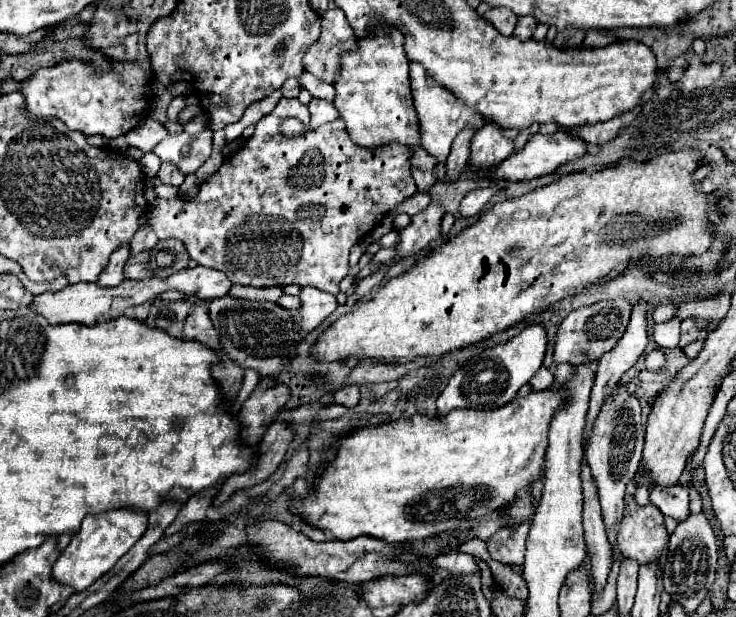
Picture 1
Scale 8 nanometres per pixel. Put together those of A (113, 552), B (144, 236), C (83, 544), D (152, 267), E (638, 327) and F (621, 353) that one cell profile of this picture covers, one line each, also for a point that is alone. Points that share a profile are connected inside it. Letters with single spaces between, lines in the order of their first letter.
A C
B
D
E F

